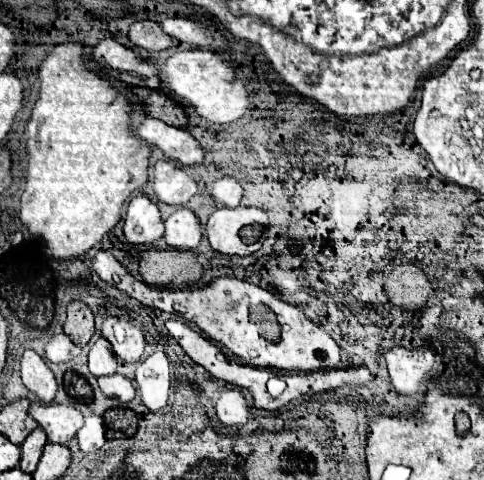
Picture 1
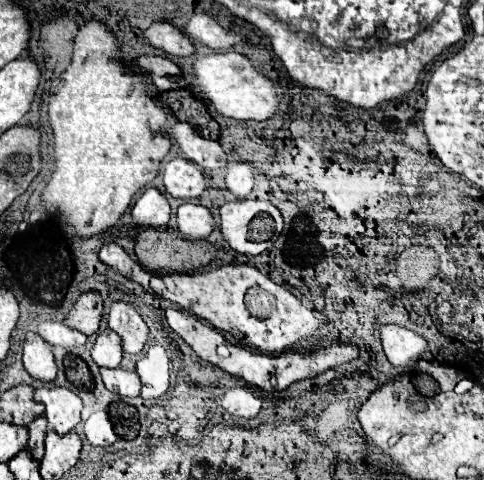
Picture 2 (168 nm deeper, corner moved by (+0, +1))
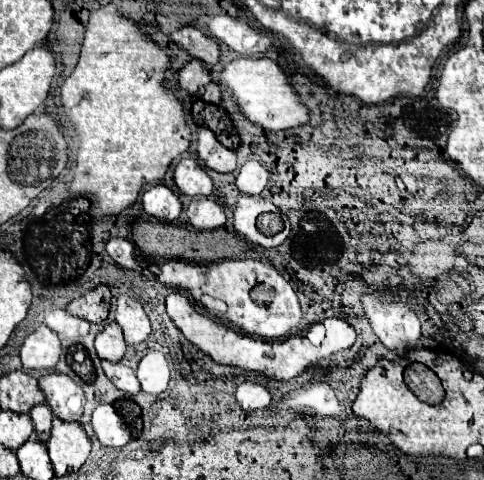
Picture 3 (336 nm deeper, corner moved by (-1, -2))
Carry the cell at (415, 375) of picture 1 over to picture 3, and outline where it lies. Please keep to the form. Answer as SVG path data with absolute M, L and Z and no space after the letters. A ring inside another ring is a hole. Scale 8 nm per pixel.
M364 293L360 299L364 313L378 339L392 351L404 353L406 345L416 345L420 339L420 321L416 313L402 301L380 299L374 293Z

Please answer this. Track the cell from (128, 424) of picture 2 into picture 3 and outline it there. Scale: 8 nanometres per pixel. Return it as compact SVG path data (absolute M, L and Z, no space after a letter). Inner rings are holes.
M124 395L122 399L116 399L112 403L112 407L116 409L116 413L126 421L128 429L130 429L130 441L136 439L142 433L142 413L140 413L140 405L138 405L138 395Z

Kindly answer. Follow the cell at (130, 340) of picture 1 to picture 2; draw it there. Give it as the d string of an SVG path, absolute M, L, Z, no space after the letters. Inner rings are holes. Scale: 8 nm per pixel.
M125 302L111 304L107 324L113 332L117 332L121 336L123 352L141 354L141 350L147 342L149 330L133 306L129 306Z

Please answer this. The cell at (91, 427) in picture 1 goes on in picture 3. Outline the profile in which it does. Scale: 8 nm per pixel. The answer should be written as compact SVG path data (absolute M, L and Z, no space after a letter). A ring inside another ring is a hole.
M98 405L92 413L92 427L102 445L122 447L130 441L130 429L126 421L116 413L112 405Z

